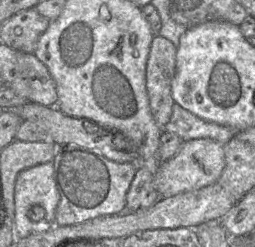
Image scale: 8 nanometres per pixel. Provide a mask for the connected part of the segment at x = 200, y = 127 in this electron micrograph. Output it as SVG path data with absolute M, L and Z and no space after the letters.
M177 103L173 104L171 118L164 131L178 135L183 141L210 139L221 144L237 133L231 128L203 120Z

